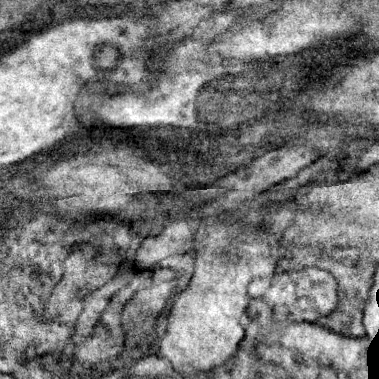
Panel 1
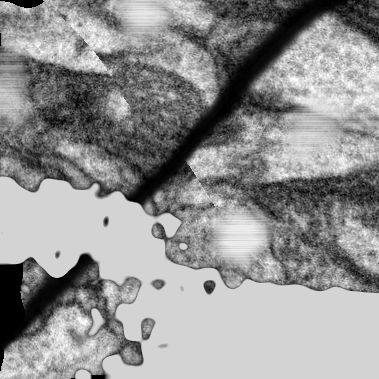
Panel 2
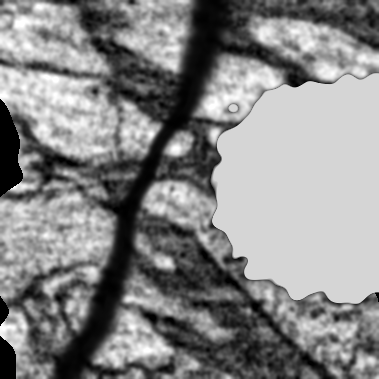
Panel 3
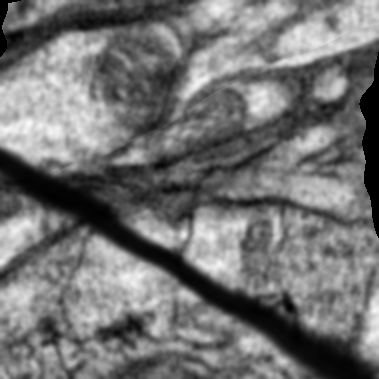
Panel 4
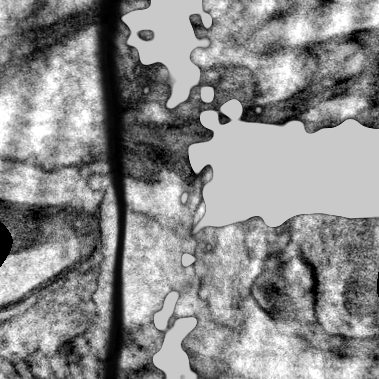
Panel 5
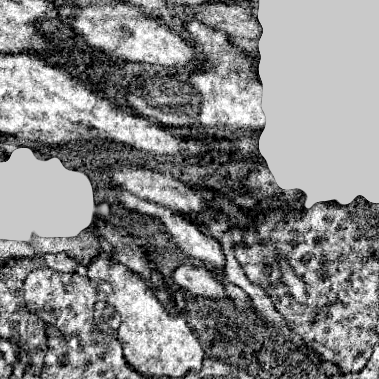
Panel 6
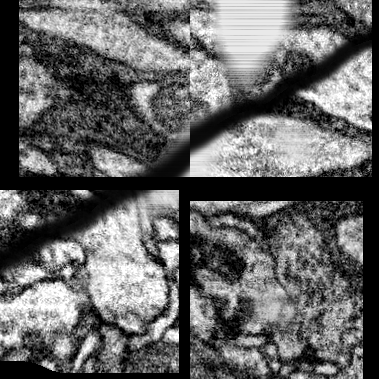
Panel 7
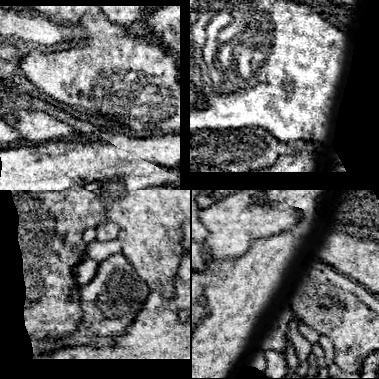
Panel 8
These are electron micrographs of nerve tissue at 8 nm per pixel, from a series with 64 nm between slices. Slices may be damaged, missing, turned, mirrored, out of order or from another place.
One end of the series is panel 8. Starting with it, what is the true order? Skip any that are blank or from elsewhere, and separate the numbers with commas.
8, 5, 4, 2, 7, 1, 6, 3

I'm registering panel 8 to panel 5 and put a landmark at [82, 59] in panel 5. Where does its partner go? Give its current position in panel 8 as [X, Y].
[323, 43]

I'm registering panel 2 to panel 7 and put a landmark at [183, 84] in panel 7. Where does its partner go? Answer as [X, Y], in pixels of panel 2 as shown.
[148, 66]

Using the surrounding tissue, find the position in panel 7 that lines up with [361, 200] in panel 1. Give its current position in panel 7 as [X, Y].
[2, 219]

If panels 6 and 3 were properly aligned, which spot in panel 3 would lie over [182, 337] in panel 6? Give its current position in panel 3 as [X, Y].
[147, 326]

